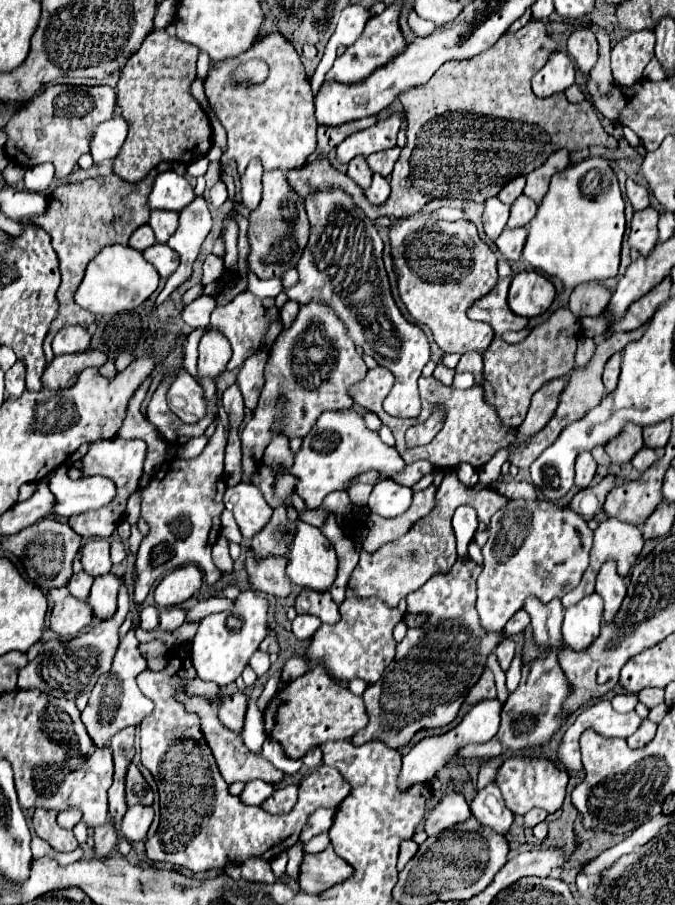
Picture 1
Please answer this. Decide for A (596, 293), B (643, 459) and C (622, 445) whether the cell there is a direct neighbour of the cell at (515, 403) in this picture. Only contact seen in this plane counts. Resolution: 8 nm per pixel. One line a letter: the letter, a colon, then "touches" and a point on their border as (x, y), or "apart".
A: touches (572, 313)
B: apart
C: apart

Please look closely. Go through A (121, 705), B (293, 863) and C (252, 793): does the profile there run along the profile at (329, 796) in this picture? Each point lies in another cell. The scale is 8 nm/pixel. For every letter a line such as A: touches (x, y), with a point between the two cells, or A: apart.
A: touches (145, 695)
B: touches (292, 845)
C: touches (247, 802)

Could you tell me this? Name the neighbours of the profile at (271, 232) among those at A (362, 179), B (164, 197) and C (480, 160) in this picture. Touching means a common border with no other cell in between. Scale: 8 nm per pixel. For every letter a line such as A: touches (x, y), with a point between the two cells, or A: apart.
A: apart
B: apart
C: touches (292, 189)

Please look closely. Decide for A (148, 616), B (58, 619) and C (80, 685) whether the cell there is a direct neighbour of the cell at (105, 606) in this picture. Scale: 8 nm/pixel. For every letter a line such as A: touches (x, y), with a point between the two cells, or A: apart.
A: apart
B: touches (90, 608)
C: touches (117, 603)

